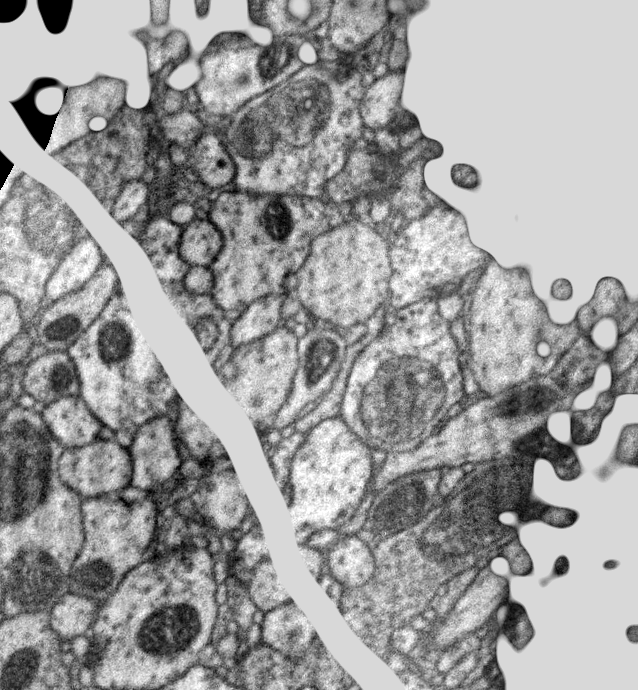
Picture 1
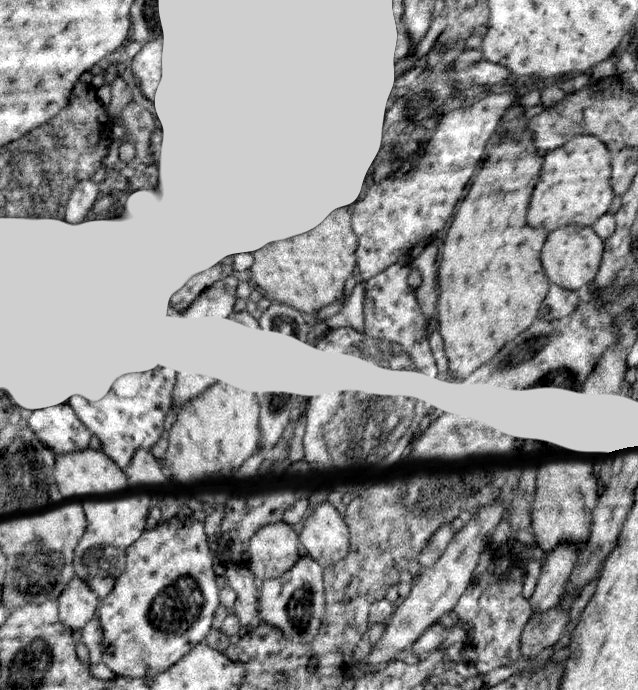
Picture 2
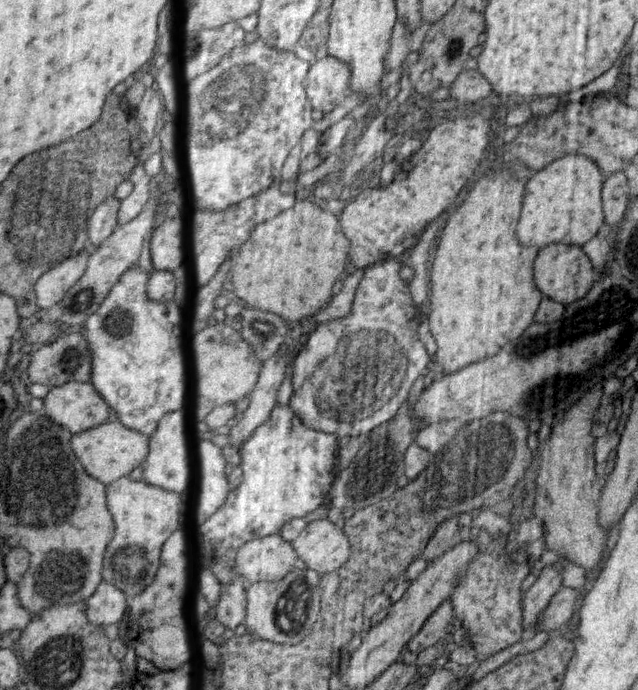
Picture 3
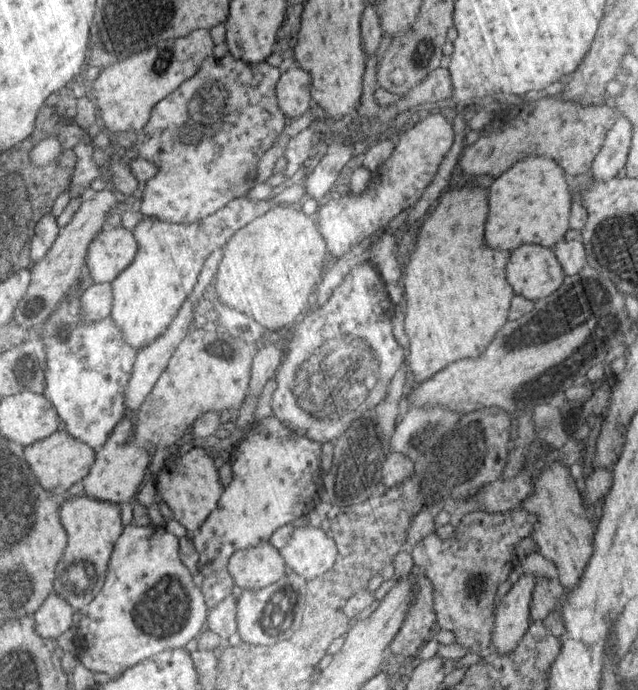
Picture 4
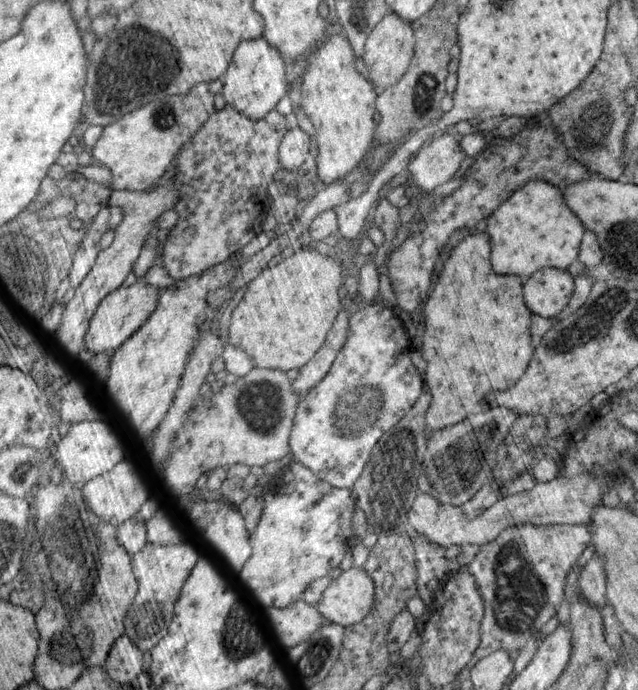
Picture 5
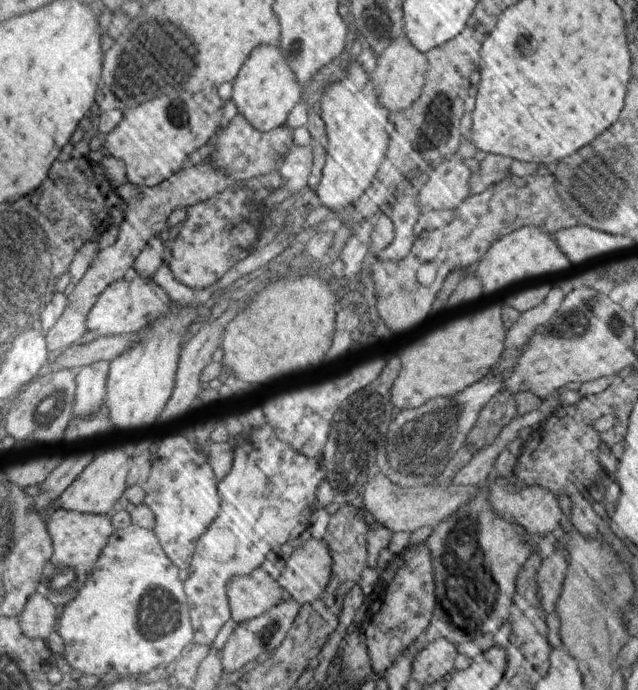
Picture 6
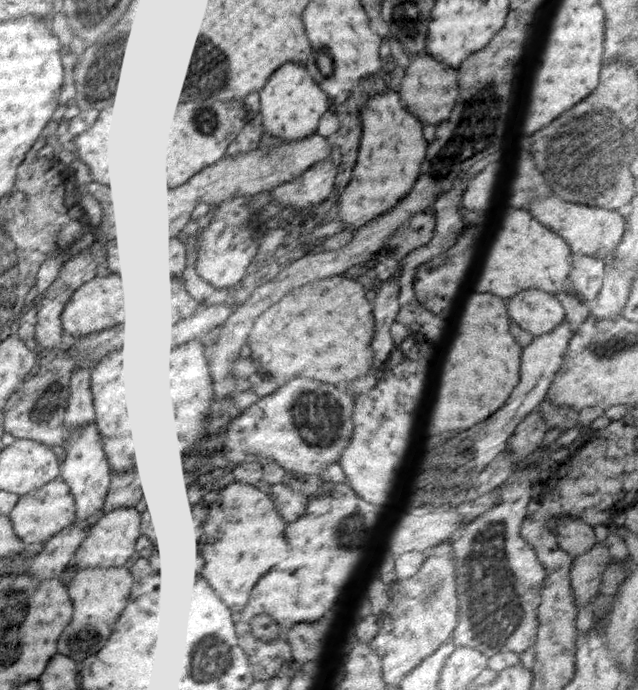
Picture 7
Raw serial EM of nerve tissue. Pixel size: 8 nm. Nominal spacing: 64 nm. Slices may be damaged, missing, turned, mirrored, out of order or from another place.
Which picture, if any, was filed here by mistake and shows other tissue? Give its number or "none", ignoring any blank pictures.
none

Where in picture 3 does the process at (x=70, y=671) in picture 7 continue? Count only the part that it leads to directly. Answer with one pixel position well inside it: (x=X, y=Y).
(x=107, y=605)

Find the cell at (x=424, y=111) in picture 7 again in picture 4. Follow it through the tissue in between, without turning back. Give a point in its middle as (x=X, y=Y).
(x=402, y=1)

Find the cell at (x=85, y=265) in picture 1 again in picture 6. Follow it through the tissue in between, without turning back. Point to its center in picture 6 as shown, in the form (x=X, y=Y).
(x=30, y=353)

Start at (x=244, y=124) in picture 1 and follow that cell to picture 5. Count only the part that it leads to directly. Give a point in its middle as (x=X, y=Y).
(x=225, y=172)

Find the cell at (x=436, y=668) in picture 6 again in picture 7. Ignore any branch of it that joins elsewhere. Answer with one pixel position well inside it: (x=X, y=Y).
(x=465, y=663)

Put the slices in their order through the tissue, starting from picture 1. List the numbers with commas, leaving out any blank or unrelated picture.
1, 2, 3, 4, 5, 6, 7

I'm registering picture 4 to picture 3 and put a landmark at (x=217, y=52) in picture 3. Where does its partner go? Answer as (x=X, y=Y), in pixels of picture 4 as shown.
(x=191, y=56)

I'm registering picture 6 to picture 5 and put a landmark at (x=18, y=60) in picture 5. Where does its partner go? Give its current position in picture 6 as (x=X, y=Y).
(x=43, y=30)

